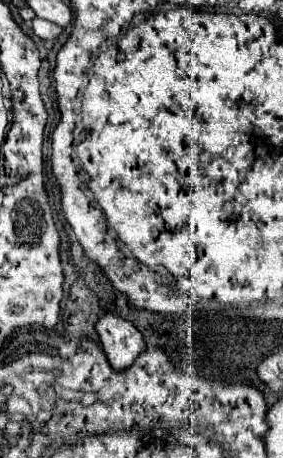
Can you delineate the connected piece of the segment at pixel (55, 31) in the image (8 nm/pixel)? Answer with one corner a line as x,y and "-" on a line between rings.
35,17
35,19
33,19
33,31
35,31
35,35
41,37
41,39
57,39
57,37
61,35
63,27
59,27
59,25
55,25
55,23
49,23
49,21
45,21
45,19

